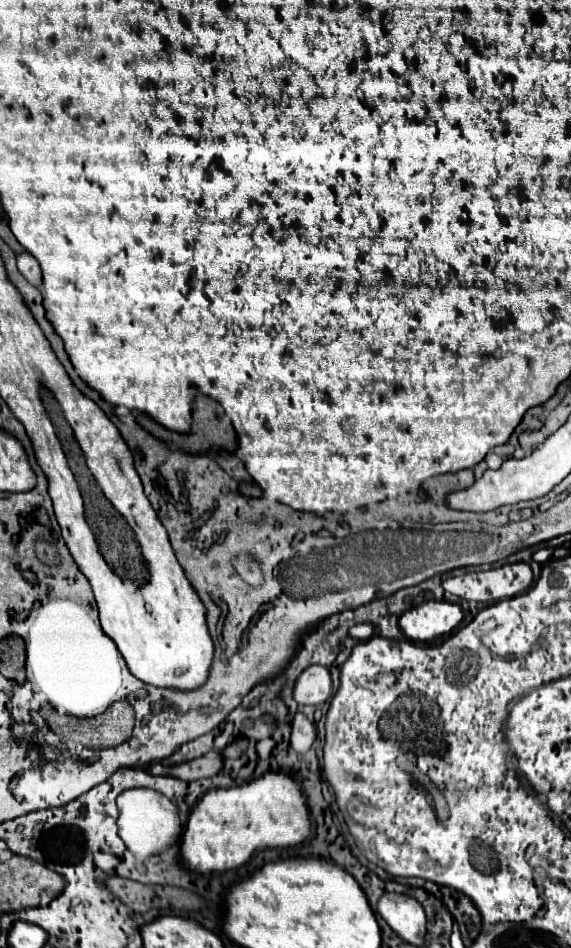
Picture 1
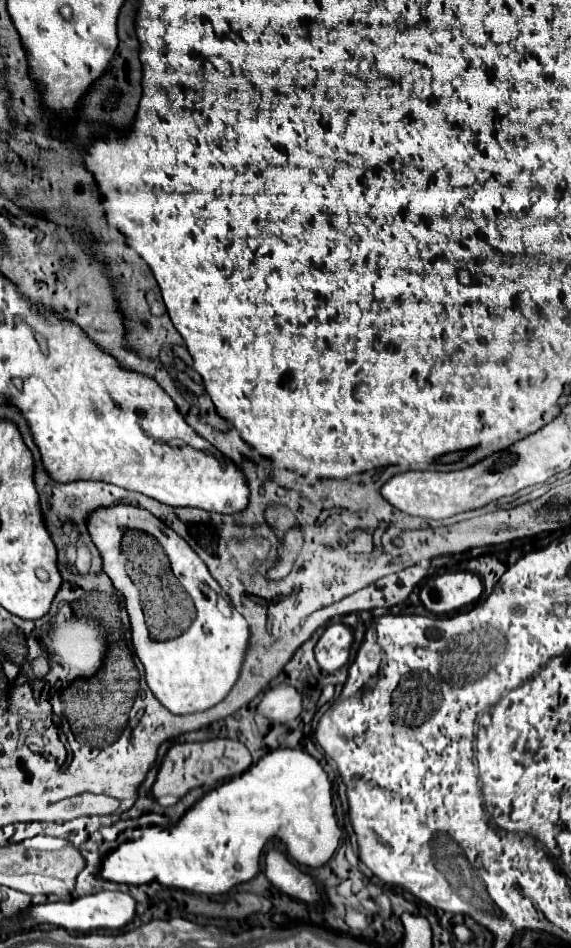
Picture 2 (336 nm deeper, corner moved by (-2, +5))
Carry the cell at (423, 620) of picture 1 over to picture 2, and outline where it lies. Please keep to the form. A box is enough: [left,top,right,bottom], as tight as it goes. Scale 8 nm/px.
[420,571,482,615]

